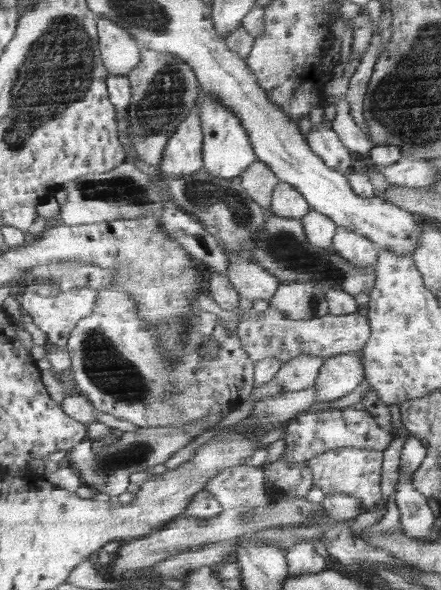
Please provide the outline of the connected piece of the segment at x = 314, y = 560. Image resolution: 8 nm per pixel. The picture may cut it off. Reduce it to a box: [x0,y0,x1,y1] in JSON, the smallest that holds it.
[286,541,328,574]

